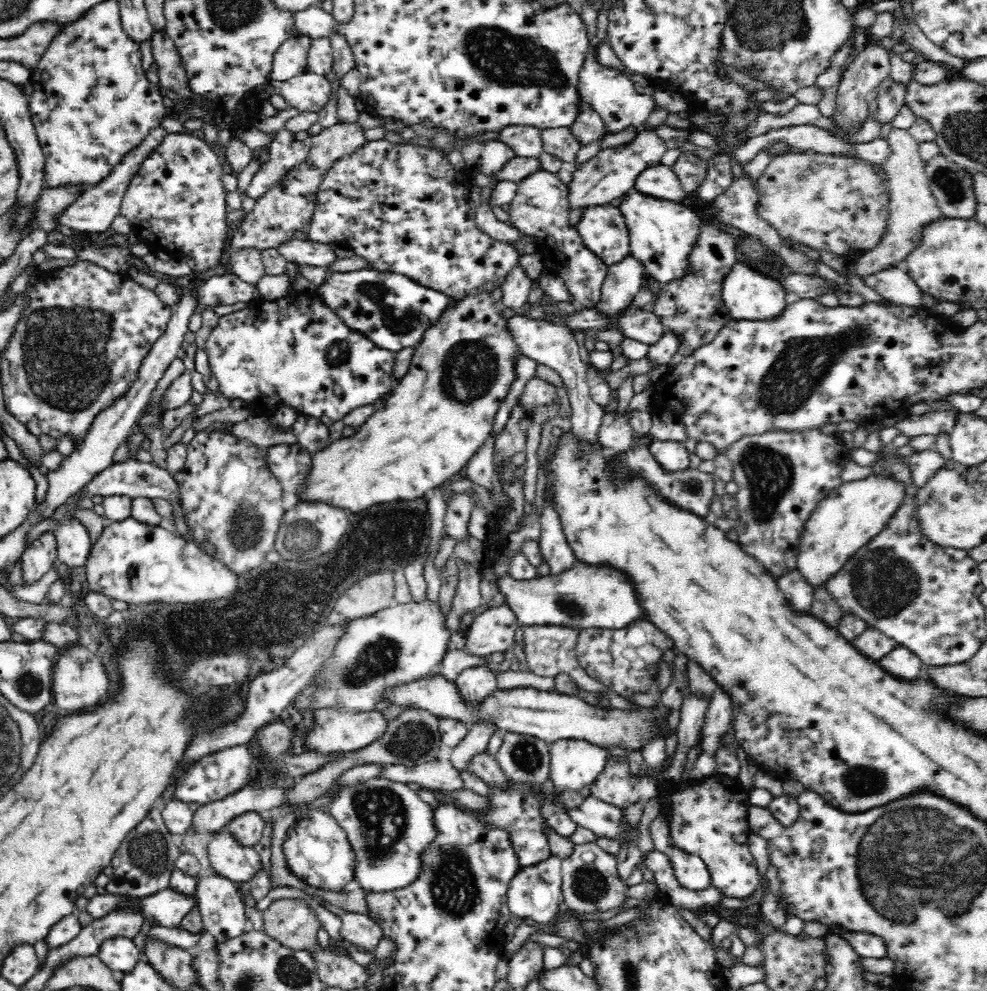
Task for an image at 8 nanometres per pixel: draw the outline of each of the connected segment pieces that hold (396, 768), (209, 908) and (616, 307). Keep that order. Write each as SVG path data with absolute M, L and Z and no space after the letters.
M437 756L432 762L426 762L420 766L383 765L379 777L429 790L454 791L464 789L463 779L460 777L460 773L455 772L449 759L443 760Z
M215 871L197 880L195 890L199 899L199 912L203 917L203 930L219 943L232 940L250 927L246 908L232 880Z
M630 254L620 259L620 262L608 265L600 302L594 309L606 315L619 313L632 303L645 277L644 265Z

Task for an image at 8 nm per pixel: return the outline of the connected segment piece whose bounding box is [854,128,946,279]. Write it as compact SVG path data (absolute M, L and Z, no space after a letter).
M893 128L888 136L890 155L882 164L882 170L887 174L888 187L890 187L890 226L883 236L883 241L878 248L864 252L858 260L854 262L855 271L860 278L868 278L876 272L886 268L903 265L904 261L924 240L924 230L932 222L938 222L940 218L945 218L940 211L936 197L930 189L930 181L926 176L926 163L921 159L918 145L914 137L907 130Z

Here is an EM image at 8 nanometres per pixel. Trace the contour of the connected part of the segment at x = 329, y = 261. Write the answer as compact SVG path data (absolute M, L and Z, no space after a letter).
M294 239L280 246L279 249L288 261L296 261L300 265L319 266L324 270L330 270L340 260L336 250L330 244L320 244L309 240Z

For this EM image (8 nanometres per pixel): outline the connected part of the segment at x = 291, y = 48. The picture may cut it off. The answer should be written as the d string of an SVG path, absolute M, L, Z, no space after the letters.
M299 33L280 45L273 56L271 80L286 82L307 70L307 58L313 38Z

